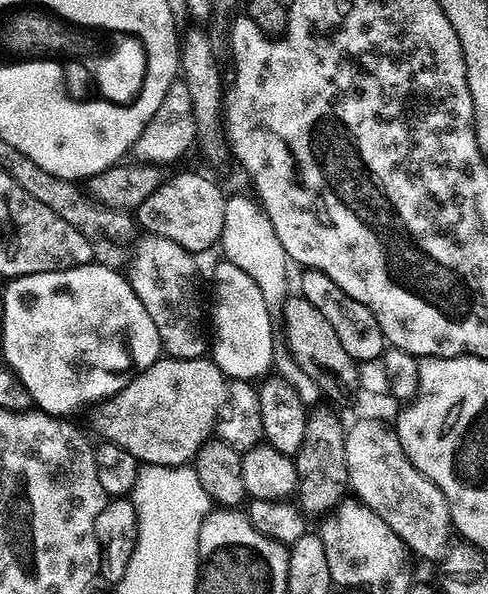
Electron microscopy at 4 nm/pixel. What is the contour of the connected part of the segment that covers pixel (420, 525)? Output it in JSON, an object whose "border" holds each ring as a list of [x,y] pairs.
{"border":[[[363,417],[360,421],[349,425],[345,433],[345,463],[350,492],[377,515],[381,515],[381,519],[385,519],[385,523],[393,527],[393,531],[405,542],[416,558],[442,558],[449,545],[447,536],[452,536],[453,533],[451,508],[445,495],[441,495],[441,491],[435,484],[425,479],[425,475],[421,475],[421,471],[417,471],[413,463],[409,463],[399,442],[399,436],[388,422],[386,425],[385,422],[378,421],[375,417]]]}

